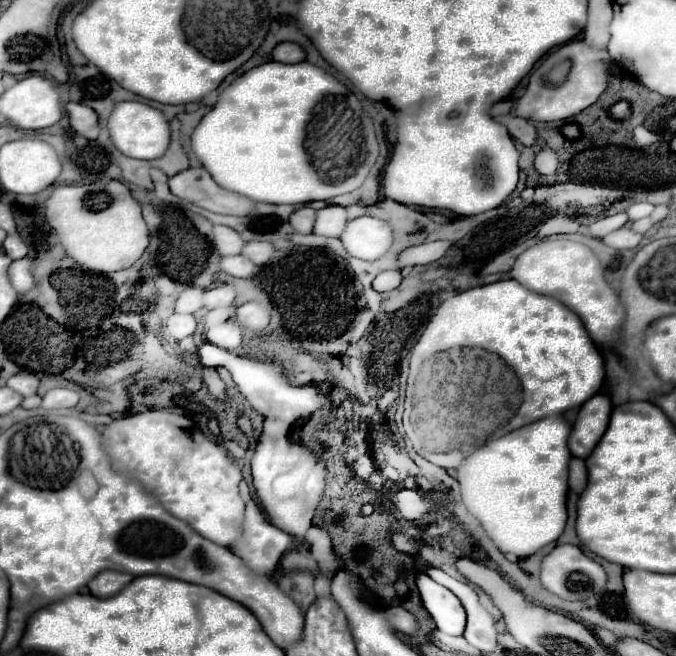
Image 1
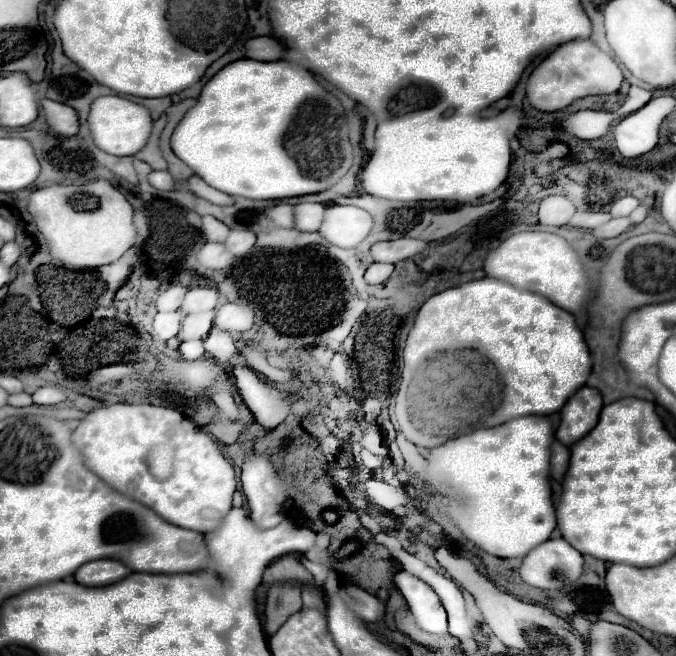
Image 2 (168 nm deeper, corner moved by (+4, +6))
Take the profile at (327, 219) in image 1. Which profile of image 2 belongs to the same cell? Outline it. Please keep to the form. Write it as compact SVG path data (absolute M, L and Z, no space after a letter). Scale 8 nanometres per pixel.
M297 204L297 206L293 206L295 230L317 232L317 228L321 224L323 210L325 210L325 204Z

